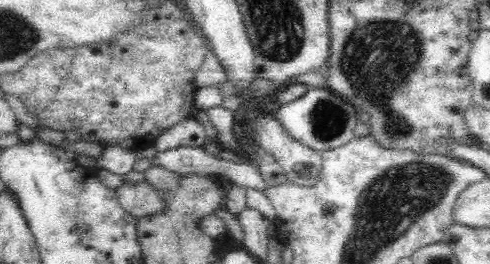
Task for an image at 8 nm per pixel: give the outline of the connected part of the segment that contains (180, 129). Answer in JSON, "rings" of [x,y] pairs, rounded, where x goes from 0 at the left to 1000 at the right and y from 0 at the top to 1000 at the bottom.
{"rings":[[[378,447],[337,489],[312,545],[316,568],[341,568],[363,553],[406,553],[422,527],[418,489],[406,458]]]}

